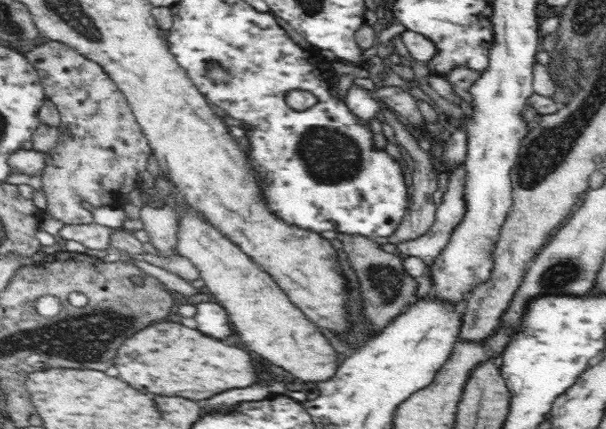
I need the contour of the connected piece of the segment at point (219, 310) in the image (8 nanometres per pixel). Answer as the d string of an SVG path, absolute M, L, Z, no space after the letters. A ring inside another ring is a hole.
M201 302L196 305L193 316L196 330L212 336L216 340L224 340L230 334L231 321L225 308L214 302Z

